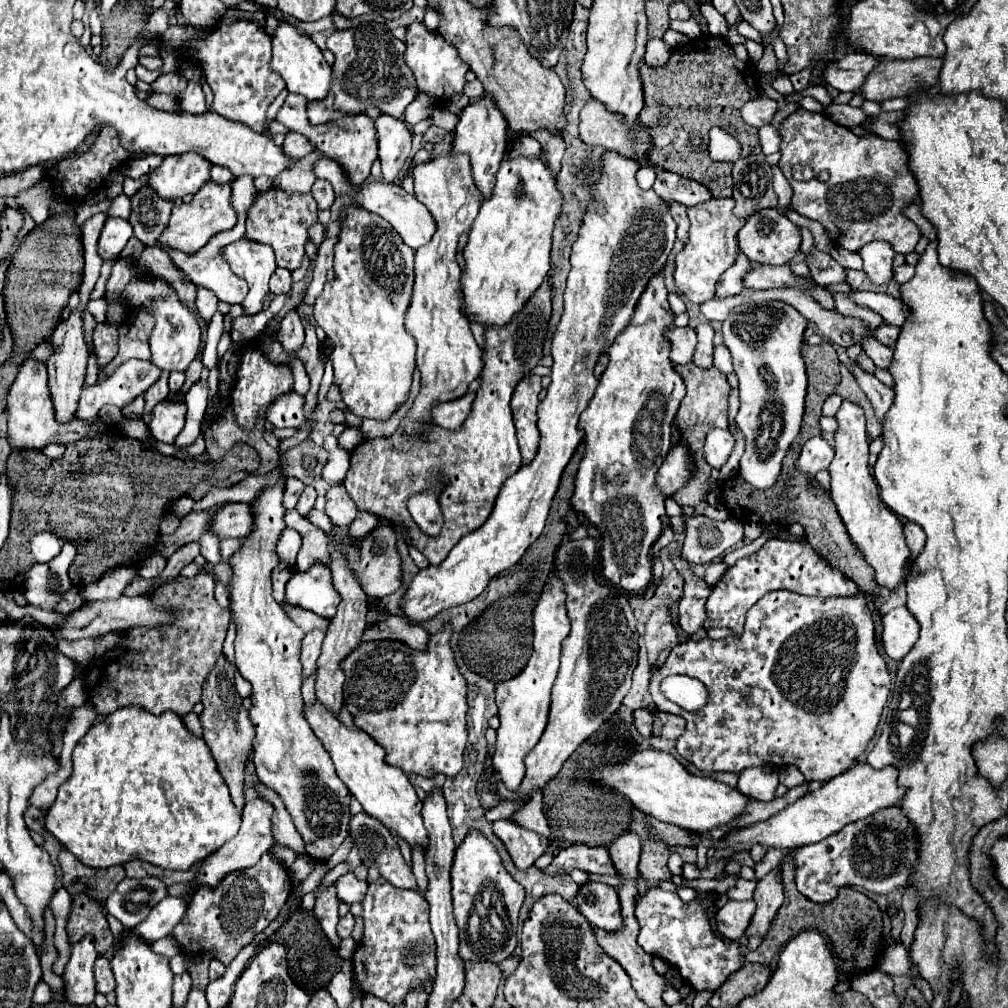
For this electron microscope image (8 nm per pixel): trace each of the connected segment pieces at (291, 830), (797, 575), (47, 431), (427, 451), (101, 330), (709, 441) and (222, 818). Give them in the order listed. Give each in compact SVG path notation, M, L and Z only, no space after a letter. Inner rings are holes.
M256 780L256 788L260 792L262 798L266 798L270 804L274 804L276 808L276 814L274 814L274 836L276 836L276 842L278 844L284 844L288 848L292 848L296 854L300 854L304 850L304 840L302 836L298 834L298 830L294 828L292 824L292 818L290 814L286 812L280 796L272 790L268 790L260 780Z
M772 538L758 552L740 558L736 566L732 566L712 588L712 594L706 602L708 620L704 622L704 628L726 626L734 630L736 636L740 636L748 608L754 606L754 602L758 602L764 594L780 588L810 596L854 596L858 592L854 580L844 576L824 556L820 556L820 552L812 548L808 540Z
M34 358L24 360L24 364L18 368L16 380L8 392L8 440L14 448L40 450L42 446L46 446L50 442L68 444L68 442L82 440L86 436L94 436L98 432L104 432L104 422L100 418L94 418L94 422L92 420L58 422L56 410L52 404L52 396L50 396L50 388L48 388L46 364L42 360L34 360Z
M548 276L508 324L500 328L486 326L480 386L476 390L470 414L460 430L428 426L426 436L420 436L406 434L402 428L398 428L388 438L362 440L358 448L350 452L350 470L344 486L358 510L368 510L394 524L408 526L410 542L428 558L430 564L444 562L448 552L462 536L480 528L488 520L504 480L522 464L510 412L510 398L516 384L542 360L550 316L552 278ZM430 486L442 486L438 504L444 516L444 528L438 536L428 536L416 528L406 508L408 498L428 490Z
M98 322L92 334L94 350L98 354L98 366L106 366L118 354L118 326L110 322Z
M710 430L710 436L706 436L706 462L712 468L722 468L734 450L734 442L730 430Z
M124 706L118 708L116 712L112 712L110 716L106 716L102 722L98 722L96 726L92 726L86 736L76 744L74 754L74 772L72 776L58 788L58 798L52 804L52 808L46 814L46 828L48 832L64 846L68 848L74 856L78 856L84 864L92 866L92 868L108 868L114 864L126 864L128 860L140 858L146 860L154 866L160 868L168 868L168 870L188 870L194 862L204 860L206 856L210 856L212 852L216 852L226 840L230 840L238 828L240 828L240 814L234 808L232 800L230 800L230 792L226 788L226 782L222 780L222 776L218 776L218 768L214 764L214 758L210 754L210 748L206 746L206 742L198 736L194 736L186 726L182 716L178 716L176 712L168 710L160 716L140 708L140 706Z

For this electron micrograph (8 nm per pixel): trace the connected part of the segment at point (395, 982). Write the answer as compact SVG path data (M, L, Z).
M376 880L368 884L368 894L362 902L364 912L364 938L354 952L354 976L356 984L362 992L374 992L378 998L384 998L392 1006L404 1002L404 996L416 988L418 984L428 984L436 972L436 956L434 956L434 936L430 932L428 920L428 902L416 890L394 888L386 880Z

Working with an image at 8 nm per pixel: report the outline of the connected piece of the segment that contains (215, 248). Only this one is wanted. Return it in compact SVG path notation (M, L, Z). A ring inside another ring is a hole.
M220 232L220 234L212 236L210 242L208 242L202 250L198 250L198 252L194 252L194 254L184 254L184 252L180 252L180 250L176 250L176 248L168 248L168 246L162 248L162 250L168 252L168 256L176 262L176 266L182 268L182 270L188 274L188 278L190 278L196 286L206 288L206 290L212 290L212 292L218 296L218 300L222 300L222 302L242 304L244 298L246 298L246 294L248 294L248 284L246 284L246 280L242 280L240 276L236 276L236 274L230 270L230 266L226 264L224 256L222 256L222 248L224 248L224 246L226 246L226 232Z

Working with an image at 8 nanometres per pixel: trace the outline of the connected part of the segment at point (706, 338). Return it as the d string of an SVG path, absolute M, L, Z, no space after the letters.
M708 322L696 326L698 332L698 348L694 356L694 364L700 368L712 368L714 364L714 330Z

